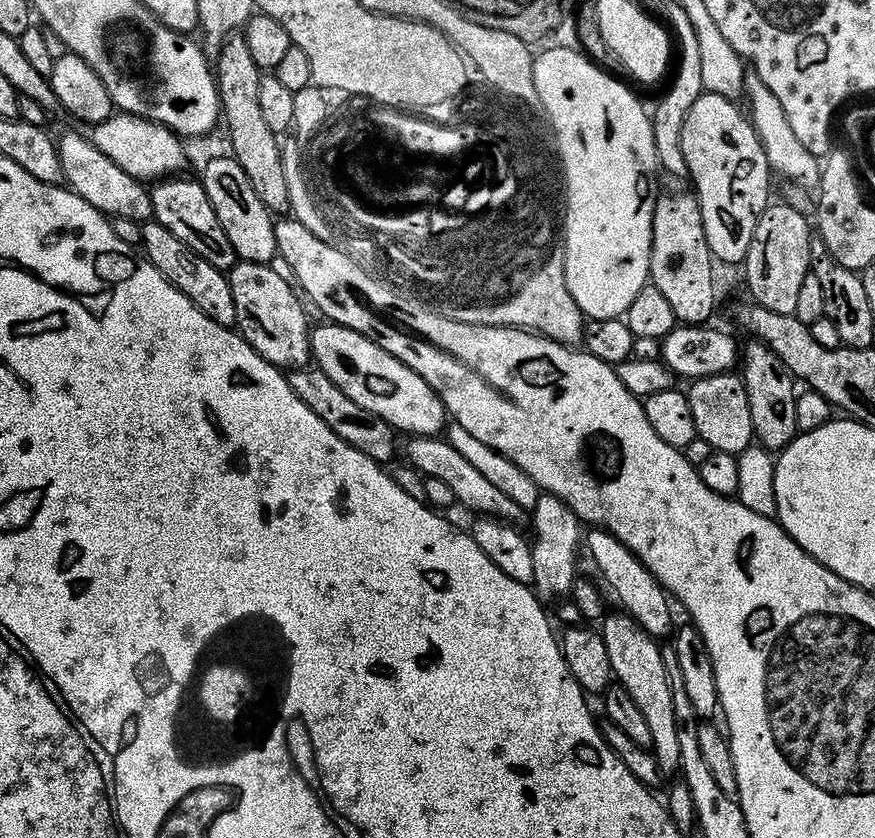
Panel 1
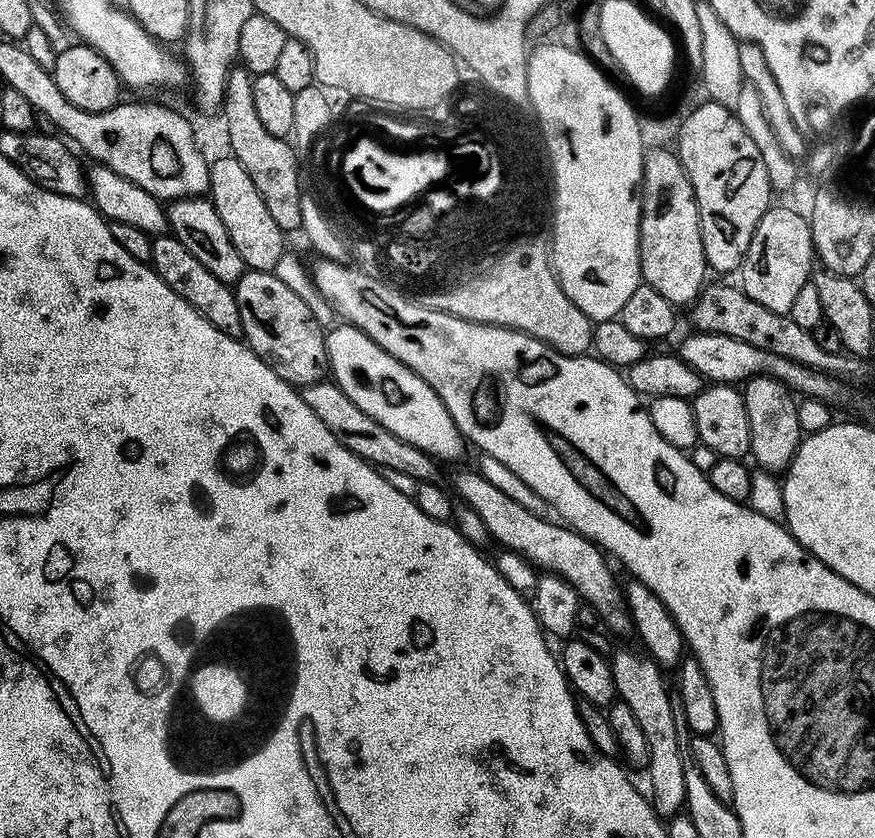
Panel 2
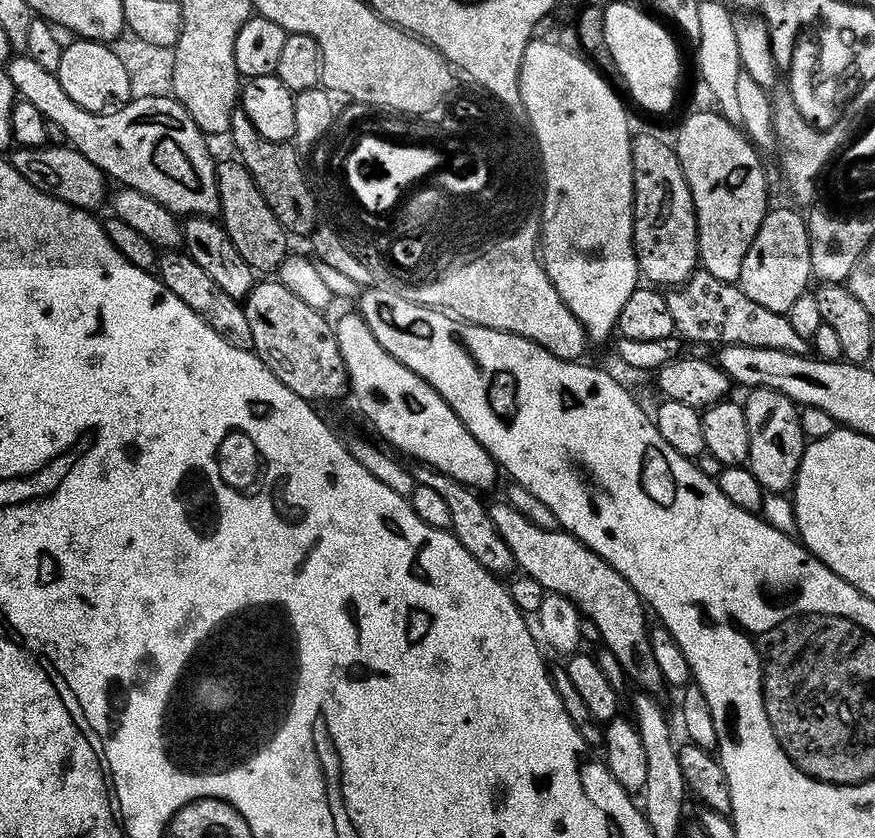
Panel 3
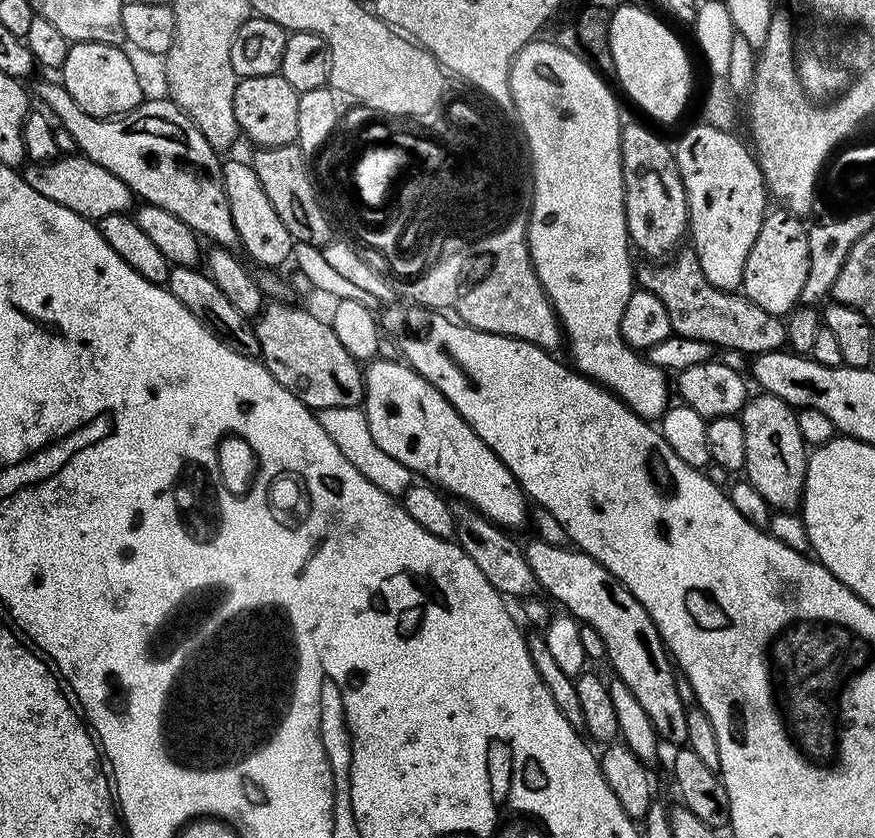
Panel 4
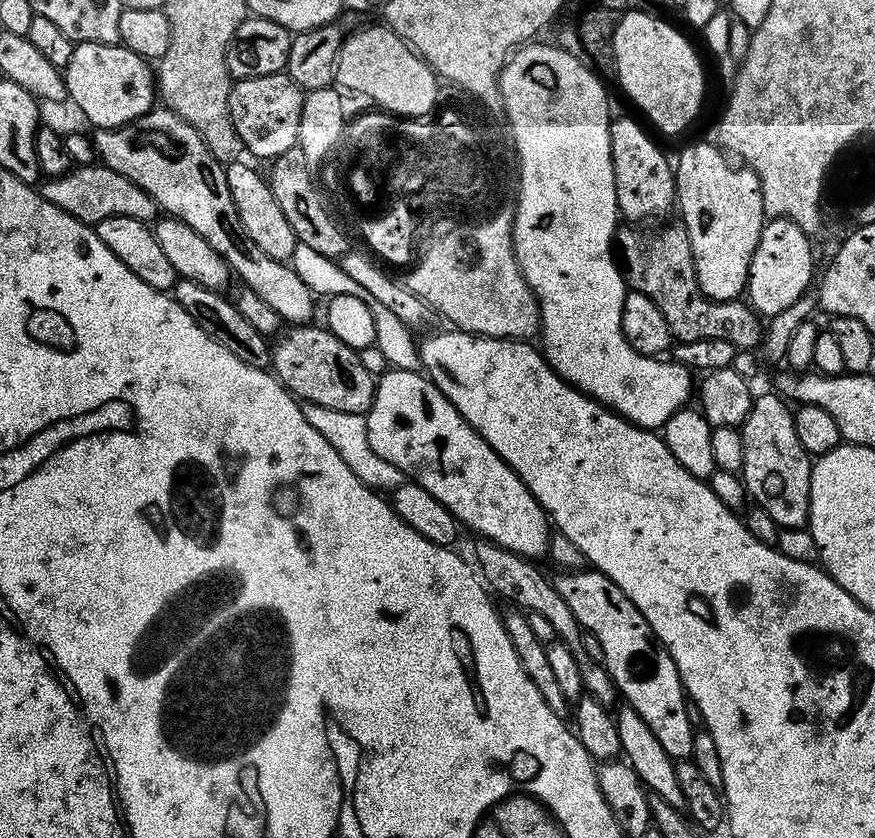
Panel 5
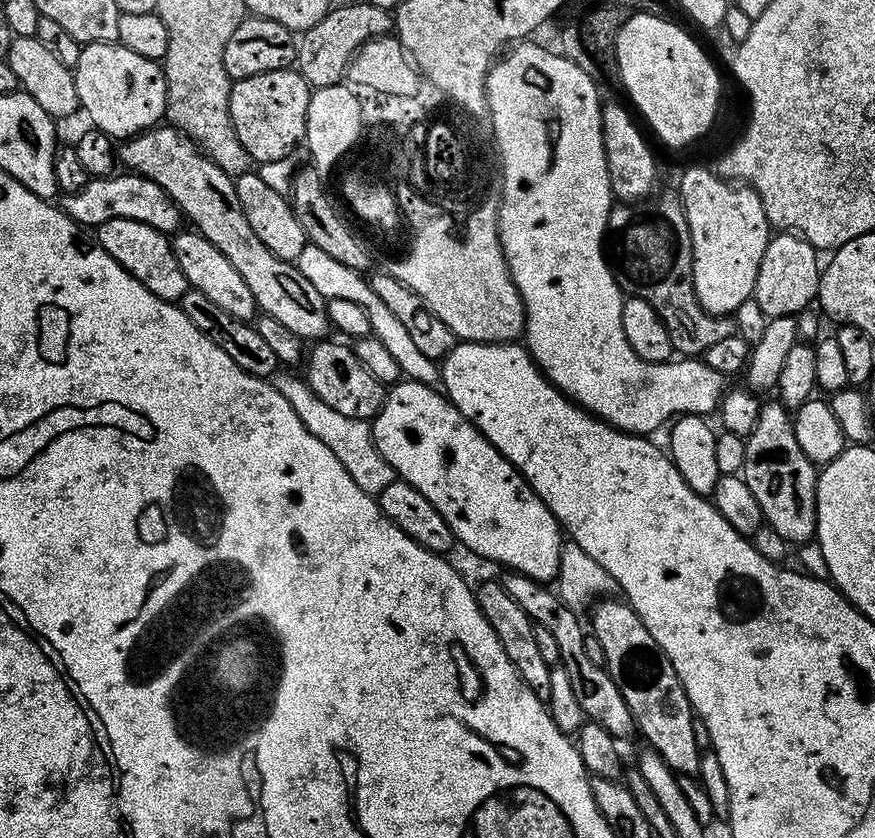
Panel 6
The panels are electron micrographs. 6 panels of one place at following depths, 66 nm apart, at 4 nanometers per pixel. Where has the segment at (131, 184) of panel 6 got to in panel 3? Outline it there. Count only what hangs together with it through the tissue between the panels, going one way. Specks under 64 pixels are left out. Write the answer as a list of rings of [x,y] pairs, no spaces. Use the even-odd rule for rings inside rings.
[[[48,144],[42,148],[22,148],[13,147],[10,152],[10,162],[18,174],[24,178],[39,192],[46,193],[47,196],[58,198],[68,205],[74,205],[84,211],[95,211],[104,200],[107,199],[106,186],[108,180],[106,175],[71,146],[60,147]]]

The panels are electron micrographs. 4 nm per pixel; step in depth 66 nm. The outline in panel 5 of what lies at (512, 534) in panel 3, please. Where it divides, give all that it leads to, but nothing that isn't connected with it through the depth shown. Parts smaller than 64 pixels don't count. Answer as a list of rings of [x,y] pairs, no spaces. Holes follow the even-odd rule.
[[[576,570],[555,577],[558,594],[566,598],[566,606],[570,606],[581,629],[598,638],[598,646],[602,646],[602,663],[623,703],[632,707],[650,726],[659,745],[674,761],[689,759],[696,732],[686,718],[689,699],[684,683],[680,681],[678,666],[674,666],[674,658],[670,658],[654,630],[650,630],[650,622],[642,618],[642,610],[638,610],[622,590],[618,590],[613,580],[595,570],[584,571]]]

